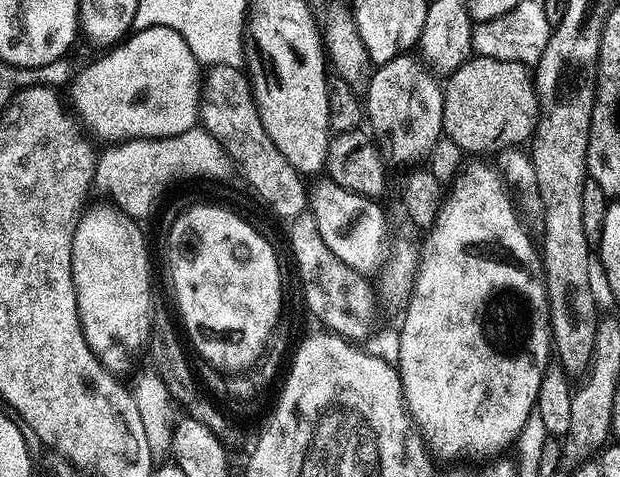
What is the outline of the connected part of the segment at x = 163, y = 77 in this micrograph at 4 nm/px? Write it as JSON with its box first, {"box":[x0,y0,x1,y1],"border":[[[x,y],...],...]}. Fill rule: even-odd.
{"box":[69,26,203,143],"border":[[[151,26],[130,32],[120,43],[112,46],[98,61],[93,61],[73,81],[69,97],[73,100],[72,112],[105,143],[142,141],[152,137],[170,137],[194,128],[199,121],[203,69],[184,42],[183,36],[171,27]]]}

